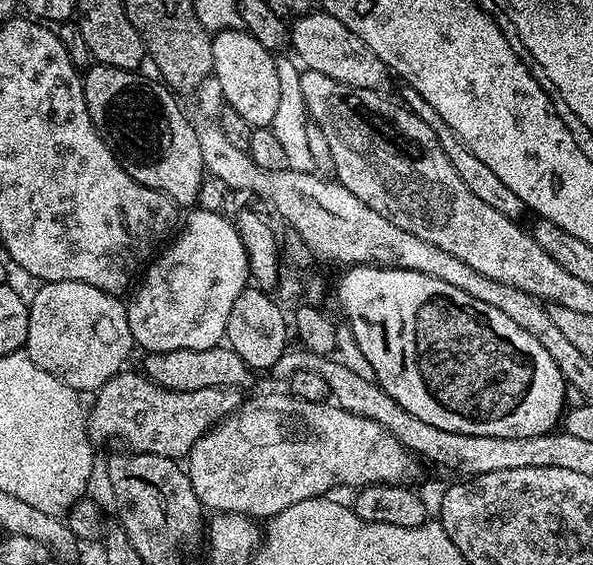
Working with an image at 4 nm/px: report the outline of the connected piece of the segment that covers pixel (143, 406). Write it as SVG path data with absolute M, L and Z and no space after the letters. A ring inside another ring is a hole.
M129 368L120 370L103 387L95 391L92 399L96 399L92 402L92 411L89 412L88 423L86 423L89 439L93 443L120 441L124 445L121 447L132 452L157 454L180 460L187 456L190 448L194 448L196 441L207 430L211 430L226 416L230 416L235 410L240 409L242 405L241 391L235 386L202 388L194 392L163 390L152 382L147 374L139 369L136 370L129 370Z

